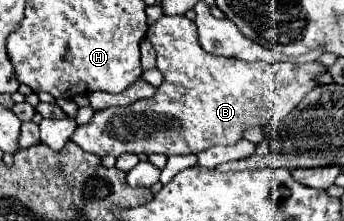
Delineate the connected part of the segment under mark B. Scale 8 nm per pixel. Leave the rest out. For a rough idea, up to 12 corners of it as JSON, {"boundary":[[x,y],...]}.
{"boundary":[[195,24],[147,30],[163,84],[95,112],[99,156],[197,154],[283,120],[321,62],[241,62]]}

